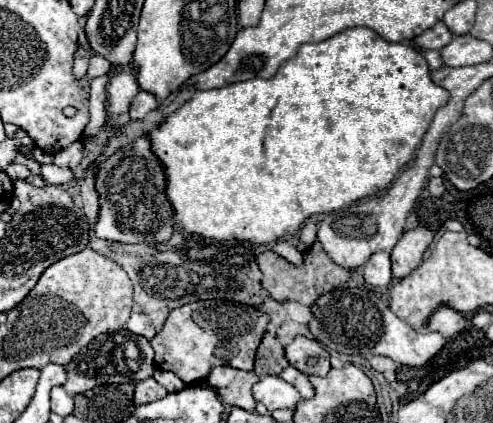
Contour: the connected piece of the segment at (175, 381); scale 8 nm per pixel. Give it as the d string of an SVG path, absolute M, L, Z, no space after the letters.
M158 370L154 374L154 380L160 382L168 392L176 392L180 388L184 388L184 382L174 374L174 372L166 372L166 370Z

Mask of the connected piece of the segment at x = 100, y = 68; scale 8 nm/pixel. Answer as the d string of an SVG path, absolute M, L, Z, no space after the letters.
M94 54L94 56L90 58L88 78L92 80L92 78L96 78L96 76L104 76L104 74L108 74L108 72L110 72L110 68L112 68L112 64L110 64L110 62L108 62L104 56Z

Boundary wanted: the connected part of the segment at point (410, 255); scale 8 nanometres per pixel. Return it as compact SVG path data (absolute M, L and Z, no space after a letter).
M426 226L412 228L402 234L398 244L392 248L392 276L394 278L404 278L408 276L414 268L420 266L422 256L426 248L432 244L434 234Z

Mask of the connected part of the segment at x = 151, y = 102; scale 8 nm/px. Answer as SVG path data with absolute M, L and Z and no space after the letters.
M138 92L138 96L132 100L132 108L130 108L130 116L132 120L142 120L148 112L156 110L158 108L158 98L150 92Z

